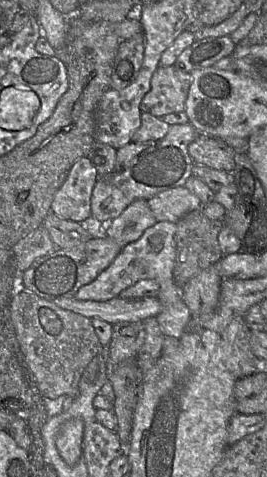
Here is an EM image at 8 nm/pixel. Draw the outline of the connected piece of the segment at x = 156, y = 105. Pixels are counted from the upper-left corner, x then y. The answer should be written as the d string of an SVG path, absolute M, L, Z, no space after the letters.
M160 65L151 78L150 90L141 101L142 113L162 118L167 114L185 112L191 83L191 73L175 65Z

